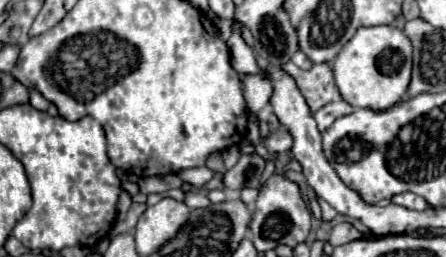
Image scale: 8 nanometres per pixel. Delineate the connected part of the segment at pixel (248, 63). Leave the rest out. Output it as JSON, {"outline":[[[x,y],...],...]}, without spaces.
{"outline":[[[240,24],[234,26],[234,34],[228,40],[228,50],[230,50],[230,64],[238,74],[256,74],[258,62],[252,54],[252,50],[246,46],[246,42],[240,36]]]}

